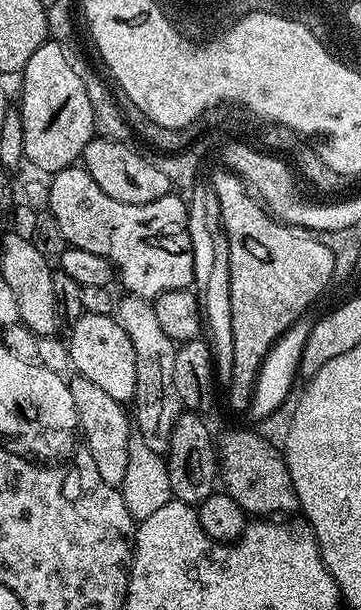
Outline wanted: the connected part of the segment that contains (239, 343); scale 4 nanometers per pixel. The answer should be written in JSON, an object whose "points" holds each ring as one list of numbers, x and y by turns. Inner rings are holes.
{"points":[[221,170,211,178,209,187,220,202,220,218,228,238,228,262,230,263,230,289,232,290,232,374,230,408,234,412,245,413,254,397,254,387,262,369,262,363,272,350,274,343,291,328,292,325,307,315,310,303,321,294,334,279,334,258,332,250,322,244,315,233,304,228,293,228,281,224,269,216,261,204,258,204,246,192,240,178,229,170]]}

